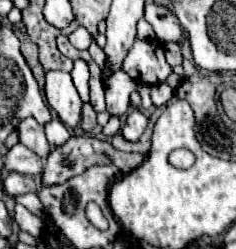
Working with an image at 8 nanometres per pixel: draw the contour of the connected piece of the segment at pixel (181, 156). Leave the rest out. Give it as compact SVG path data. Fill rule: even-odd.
M177 149L175 153L171 153L169 161L171 161L171 165L175 165L175 167L187 169L187 167L191 167L191 165L193 165L195 157L193 157L193 153L189 153L187 149Z

